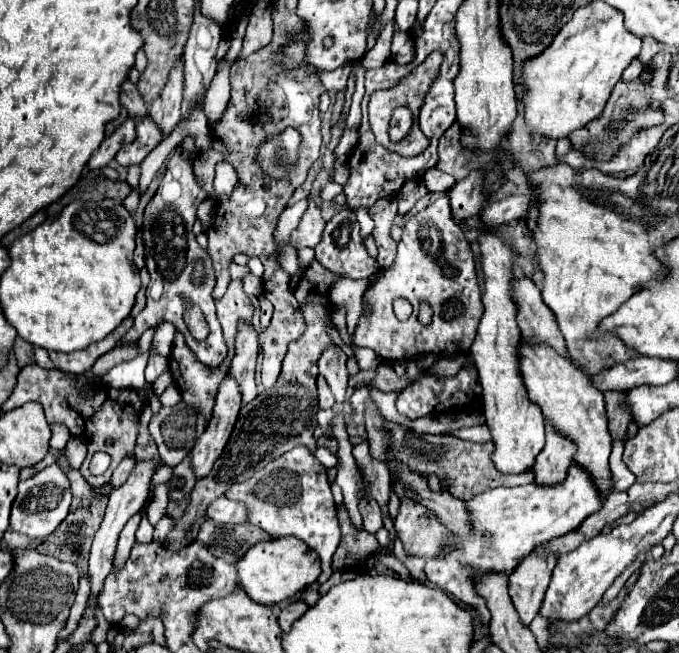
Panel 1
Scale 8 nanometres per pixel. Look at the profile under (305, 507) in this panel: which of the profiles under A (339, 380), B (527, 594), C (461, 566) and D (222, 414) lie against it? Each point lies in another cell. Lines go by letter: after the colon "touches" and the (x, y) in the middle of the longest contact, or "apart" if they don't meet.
A: apart
B: apart
C: apart
D: apart

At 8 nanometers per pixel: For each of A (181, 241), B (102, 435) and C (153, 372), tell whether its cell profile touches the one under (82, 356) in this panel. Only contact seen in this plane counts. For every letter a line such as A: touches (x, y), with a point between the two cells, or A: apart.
A: touches (125, 332)
B: touches (64, 371)
C: apart

